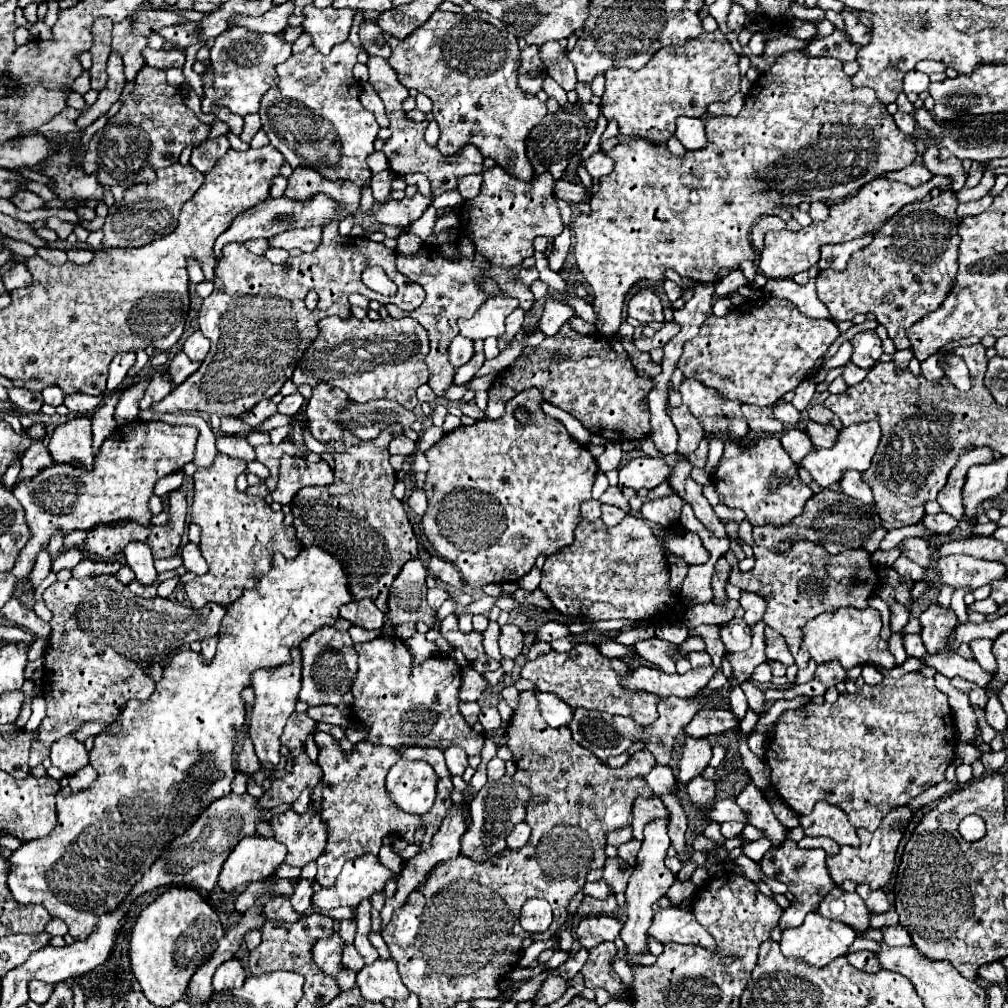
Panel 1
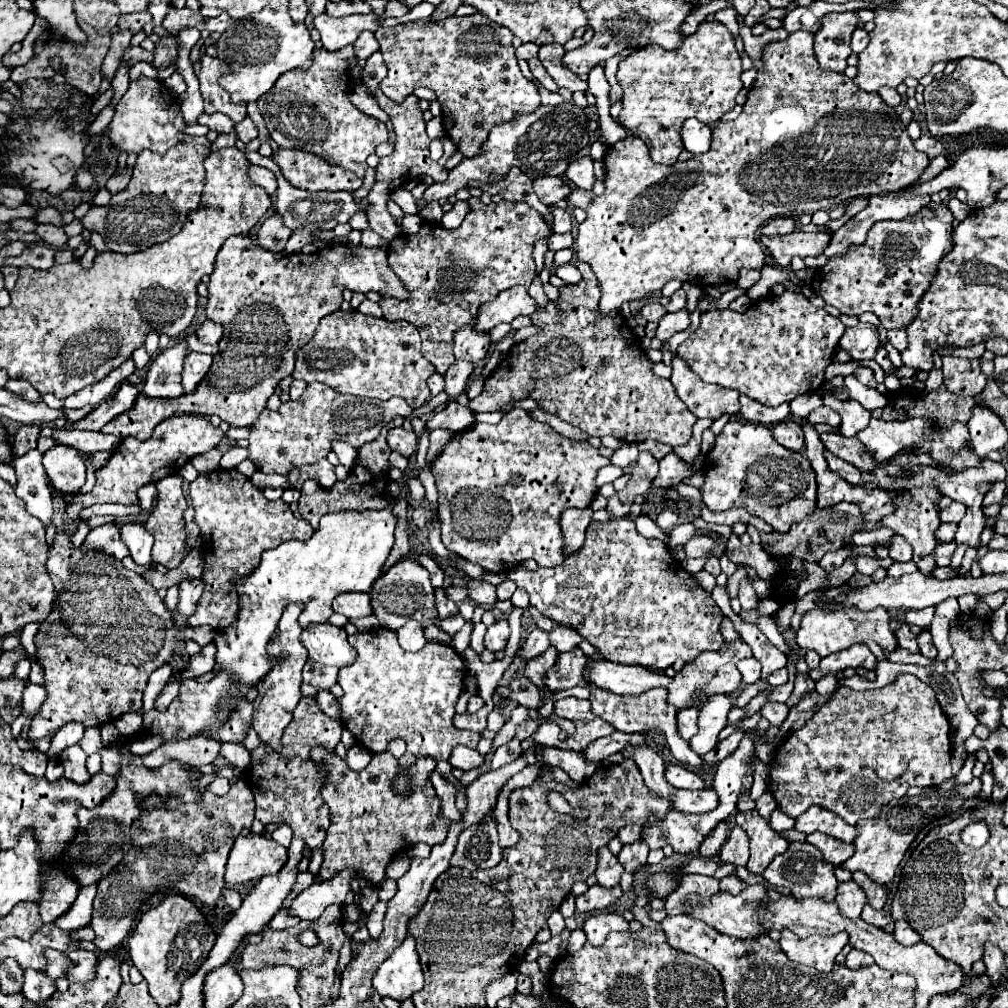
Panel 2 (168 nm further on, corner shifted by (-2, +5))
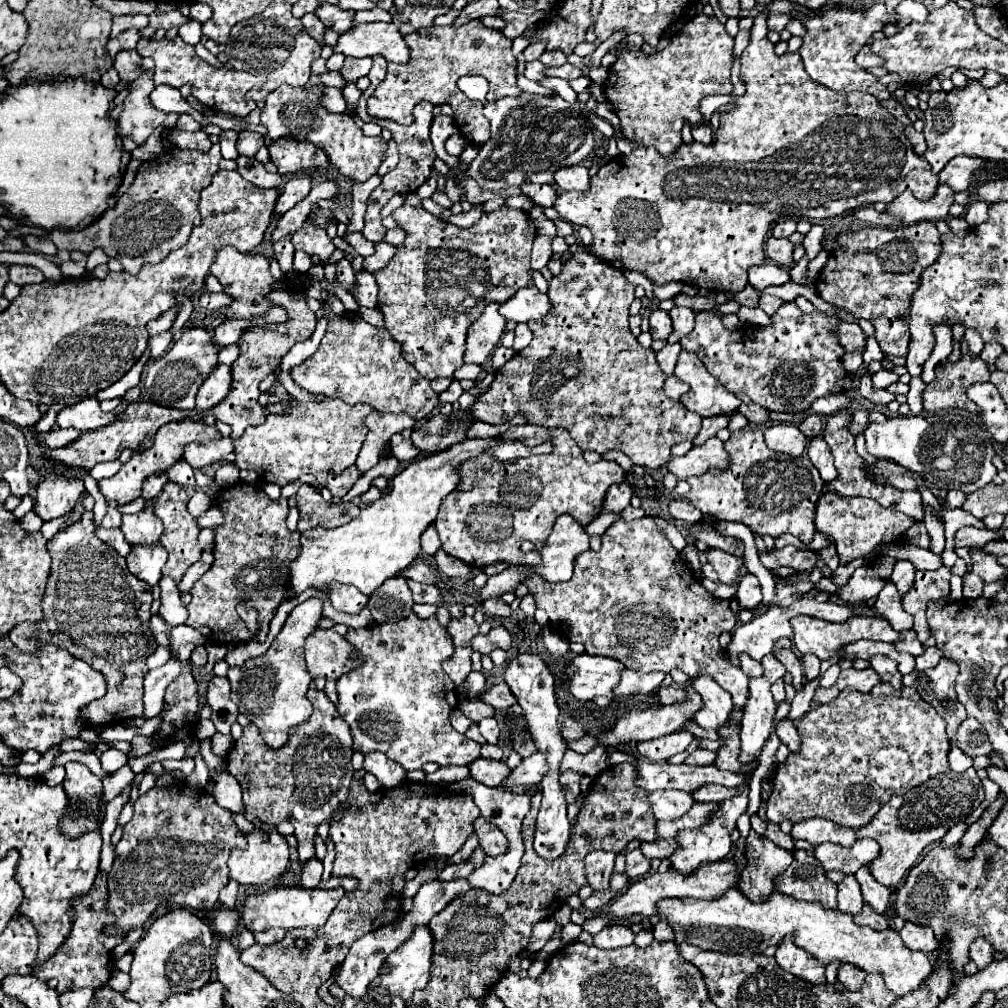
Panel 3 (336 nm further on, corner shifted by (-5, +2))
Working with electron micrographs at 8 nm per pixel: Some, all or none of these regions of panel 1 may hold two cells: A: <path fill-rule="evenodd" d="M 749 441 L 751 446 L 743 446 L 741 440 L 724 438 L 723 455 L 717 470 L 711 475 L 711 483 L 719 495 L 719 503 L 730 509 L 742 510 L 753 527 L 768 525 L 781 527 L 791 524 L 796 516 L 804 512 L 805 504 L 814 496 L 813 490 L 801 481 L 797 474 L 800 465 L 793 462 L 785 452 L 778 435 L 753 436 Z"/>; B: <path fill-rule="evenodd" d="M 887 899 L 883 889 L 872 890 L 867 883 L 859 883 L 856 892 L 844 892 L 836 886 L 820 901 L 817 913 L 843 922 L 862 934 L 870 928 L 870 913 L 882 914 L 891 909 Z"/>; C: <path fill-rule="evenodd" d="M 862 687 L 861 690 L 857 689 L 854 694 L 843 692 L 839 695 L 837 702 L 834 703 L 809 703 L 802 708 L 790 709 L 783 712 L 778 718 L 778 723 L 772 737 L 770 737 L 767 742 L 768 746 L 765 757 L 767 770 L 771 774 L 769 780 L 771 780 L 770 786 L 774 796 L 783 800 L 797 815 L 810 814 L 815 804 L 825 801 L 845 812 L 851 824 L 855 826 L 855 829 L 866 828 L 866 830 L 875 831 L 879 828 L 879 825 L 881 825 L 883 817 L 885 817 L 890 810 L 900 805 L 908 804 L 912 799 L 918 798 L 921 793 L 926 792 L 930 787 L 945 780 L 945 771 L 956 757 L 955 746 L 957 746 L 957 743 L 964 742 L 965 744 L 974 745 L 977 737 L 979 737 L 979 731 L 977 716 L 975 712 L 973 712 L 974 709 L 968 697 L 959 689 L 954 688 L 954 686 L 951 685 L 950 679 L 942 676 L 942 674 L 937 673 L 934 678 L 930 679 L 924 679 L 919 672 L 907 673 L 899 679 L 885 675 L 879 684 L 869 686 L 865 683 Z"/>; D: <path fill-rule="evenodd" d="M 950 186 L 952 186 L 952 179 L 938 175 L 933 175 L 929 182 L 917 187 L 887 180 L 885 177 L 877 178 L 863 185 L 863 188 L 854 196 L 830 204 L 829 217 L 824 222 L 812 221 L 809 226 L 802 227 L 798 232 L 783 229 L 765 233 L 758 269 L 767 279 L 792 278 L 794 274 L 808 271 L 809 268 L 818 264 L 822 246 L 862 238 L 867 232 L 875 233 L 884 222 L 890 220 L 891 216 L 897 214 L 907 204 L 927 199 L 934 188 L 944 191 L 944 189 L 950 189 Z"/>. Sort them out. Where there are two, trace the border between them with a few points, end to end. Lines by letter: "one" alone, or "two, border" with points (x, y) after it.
A: one
B: two, border (856, 890), (856, 893), (870, 912)
C: two, border (933, 678), (934, 685), (947, 697), (955, 727), (955, 737), (958, 741)
D: one

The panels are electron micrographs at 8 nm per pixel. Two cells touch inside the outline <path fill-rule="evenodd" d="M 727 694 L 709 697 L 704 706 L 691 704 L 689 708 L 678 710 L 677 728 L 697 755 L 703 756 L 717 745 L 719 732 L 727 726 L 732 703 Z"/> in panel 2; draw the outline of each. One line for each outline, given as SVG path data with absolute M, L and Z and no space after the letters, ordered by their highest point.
M715 694L709 697L709 702L700 706L698 733L688 741L697 755L703 756L717 745L717 736L727 726L727 716L732 707L729 699L727 694Z
M691 704L689 708L678 710L677 712L677 728L679 735L687 742L691 737L698 733L698 719L700 718L700 706Z

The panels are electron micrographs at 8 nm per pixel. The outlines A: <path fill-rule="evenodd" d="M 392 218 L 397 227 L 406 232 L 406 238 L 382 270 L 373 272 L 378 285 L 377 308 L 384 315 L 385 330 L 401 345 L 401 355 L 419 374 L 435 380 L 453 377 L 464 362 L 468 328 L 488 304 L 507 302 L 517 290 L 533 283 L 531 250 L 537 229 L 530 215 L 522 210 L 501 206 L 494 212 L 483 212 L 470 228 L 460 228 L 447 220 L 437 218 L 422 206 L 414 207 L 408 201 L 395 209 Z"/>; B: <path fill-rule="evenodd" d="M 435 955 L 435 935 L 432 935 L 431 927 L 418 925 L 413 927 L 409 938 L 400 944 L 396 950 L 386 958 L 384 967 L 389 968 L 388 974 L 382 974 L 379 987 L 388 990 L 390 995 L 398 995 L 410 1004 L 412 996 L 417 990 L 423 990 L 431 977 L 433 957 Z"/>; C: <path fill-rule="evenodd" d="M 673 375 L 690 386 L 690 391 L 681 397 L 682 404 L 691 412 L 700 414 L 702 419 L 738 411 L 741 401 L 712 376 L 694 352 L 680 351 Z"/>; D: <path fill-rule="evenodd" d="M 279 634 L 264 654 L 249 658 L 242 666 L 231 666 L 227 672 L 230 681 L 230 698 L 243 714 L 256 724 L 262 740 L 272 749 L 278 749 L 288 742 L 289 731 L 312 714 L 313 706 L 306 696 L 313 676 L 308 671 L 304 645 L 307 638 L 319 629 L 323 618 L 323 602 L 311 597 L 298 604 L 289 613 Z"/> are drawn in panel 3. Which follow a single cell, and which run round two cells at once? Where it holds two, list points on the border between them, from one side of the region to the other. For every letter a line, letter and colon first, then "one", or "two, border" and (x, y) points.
A: one
B: one
C: one
D: one

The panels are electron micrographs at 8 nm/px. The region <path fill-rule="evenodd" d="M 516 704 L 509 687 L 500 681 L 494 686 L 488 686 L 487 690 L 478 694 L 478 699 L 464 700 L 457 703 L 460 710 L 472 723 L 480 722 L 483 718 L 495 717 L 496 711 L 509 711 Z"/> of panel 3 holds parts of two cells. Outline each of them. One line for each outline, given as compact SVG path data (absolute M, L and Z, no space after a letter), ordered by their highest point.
M503 681L494 686L488 686L487 690L478 694L477 700L493 706L496 711L500 712L509 711L516 704L516 698L513 697L511 690Z
M464 700L457 703L457 710L460 710L472 723L480 722L483 718L495 717L496 709L480 700Z

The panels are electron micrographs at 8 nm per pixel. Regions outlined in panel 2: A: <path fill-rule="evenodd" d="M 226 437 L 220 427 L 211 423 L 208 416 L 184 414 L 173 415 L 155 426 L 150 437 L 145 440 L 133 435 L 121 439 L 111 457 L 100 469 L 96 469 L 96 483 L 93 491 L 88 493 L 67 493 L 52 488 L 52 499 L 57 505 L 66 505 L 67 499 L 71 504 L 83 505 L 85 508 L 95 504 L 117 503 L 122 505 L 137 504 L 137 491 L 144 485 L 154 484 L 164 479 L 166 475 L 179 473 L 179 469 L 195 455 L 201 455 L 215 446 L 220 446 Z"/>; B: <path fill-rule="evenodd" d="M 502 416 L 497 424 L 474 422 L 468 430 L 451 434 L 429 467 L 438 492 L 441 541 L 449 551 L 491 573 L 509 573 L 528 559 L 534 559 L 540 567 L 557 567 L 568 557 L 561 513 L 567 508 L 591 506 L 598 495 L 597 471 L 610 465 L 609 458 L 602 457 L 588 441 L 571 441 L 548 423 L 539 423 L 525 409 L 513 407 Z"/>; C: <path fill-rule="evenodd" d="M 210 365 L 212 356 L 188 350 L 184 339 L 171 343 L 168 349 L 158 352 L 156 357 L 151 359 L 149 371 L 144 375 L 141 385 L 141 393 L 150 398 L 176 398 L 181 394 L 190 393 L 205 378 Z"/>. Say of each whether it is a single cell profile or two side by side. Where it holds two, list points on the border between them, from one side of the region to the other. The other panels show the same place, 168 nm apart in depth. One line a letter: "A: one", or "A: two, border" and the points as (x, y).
A: one
B: one
C: two, border (188, 350), (181, 367), (181, 386), (184, 392)

